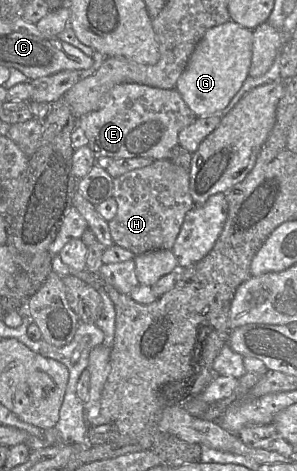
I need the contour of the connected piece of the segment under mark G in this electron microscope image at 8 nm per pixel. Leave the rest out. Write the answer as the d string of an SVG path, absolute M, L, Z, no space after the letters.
M229 21L209 29L196 45L175 89L196 117L219 114L249 77L253 30Z

